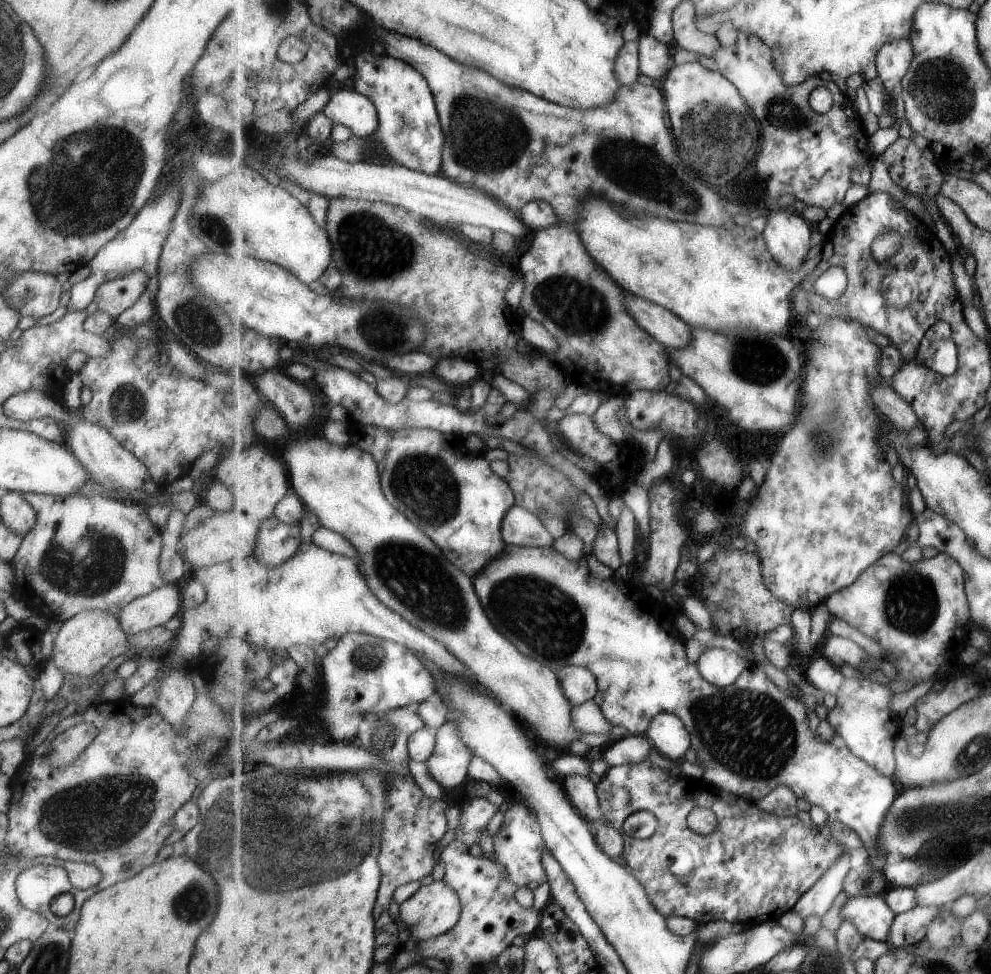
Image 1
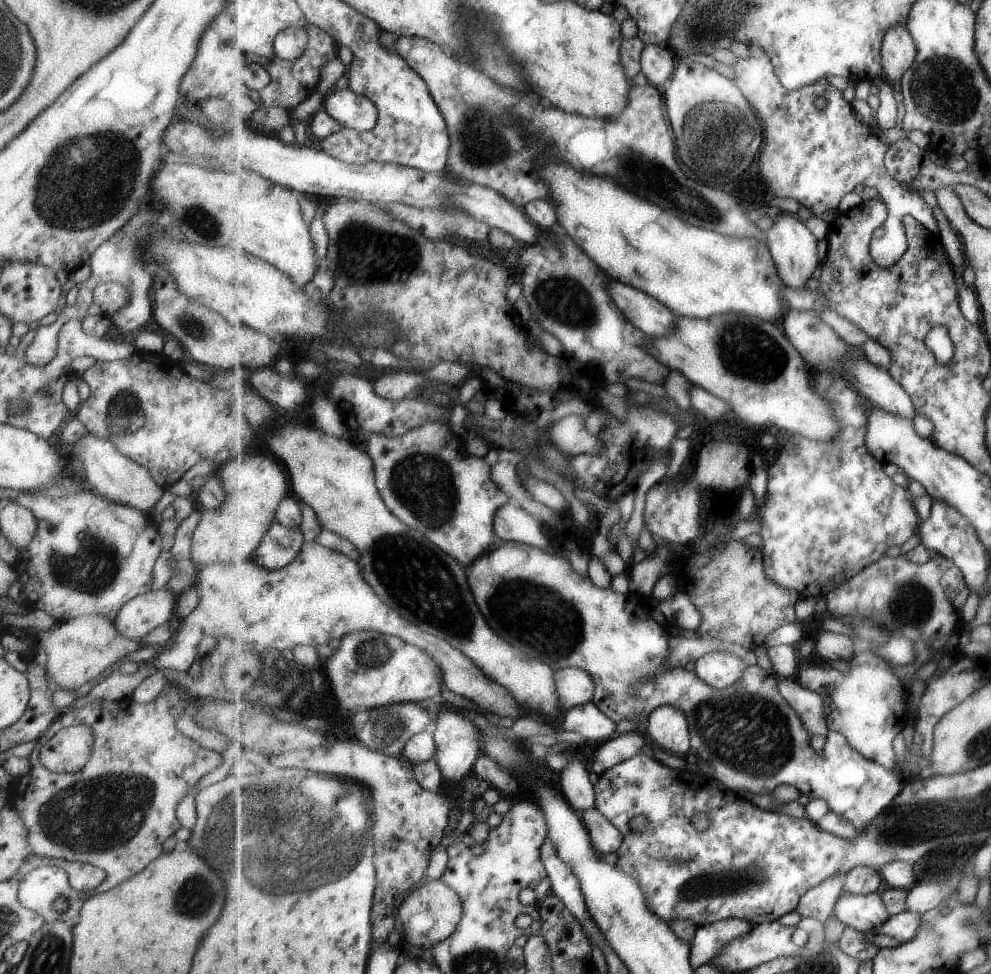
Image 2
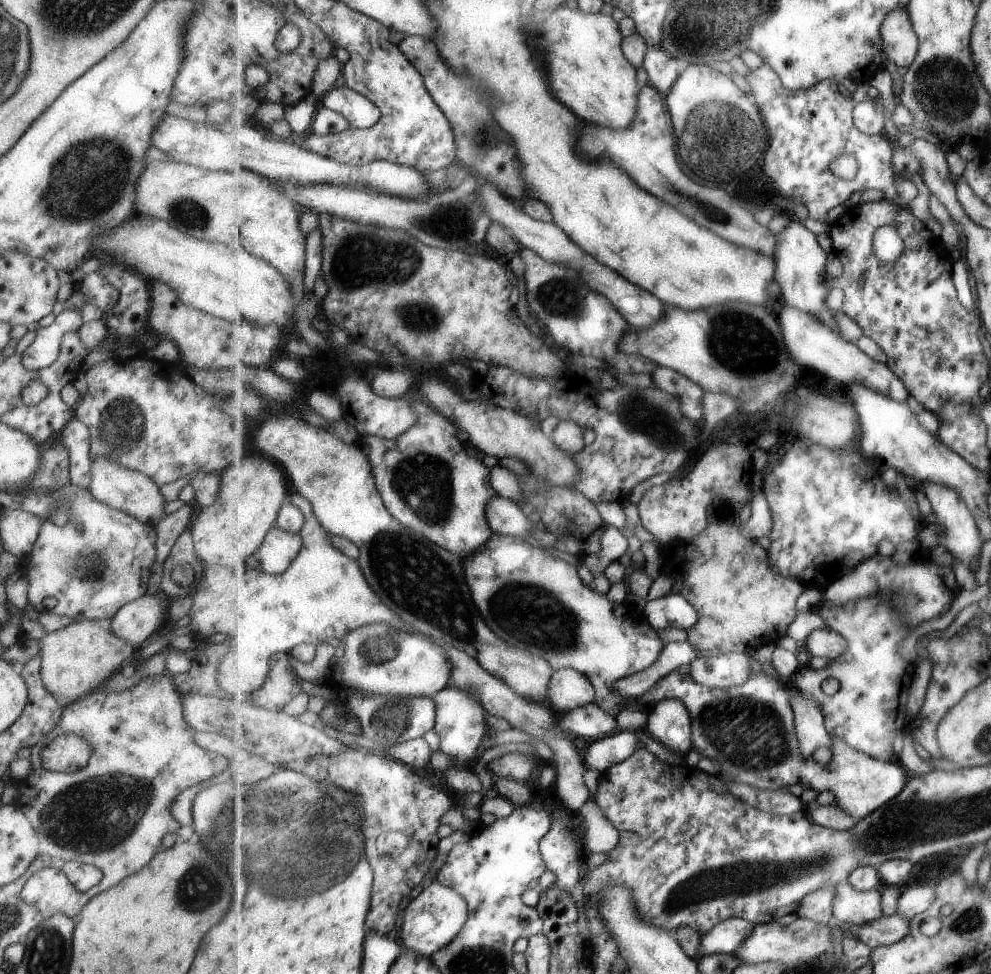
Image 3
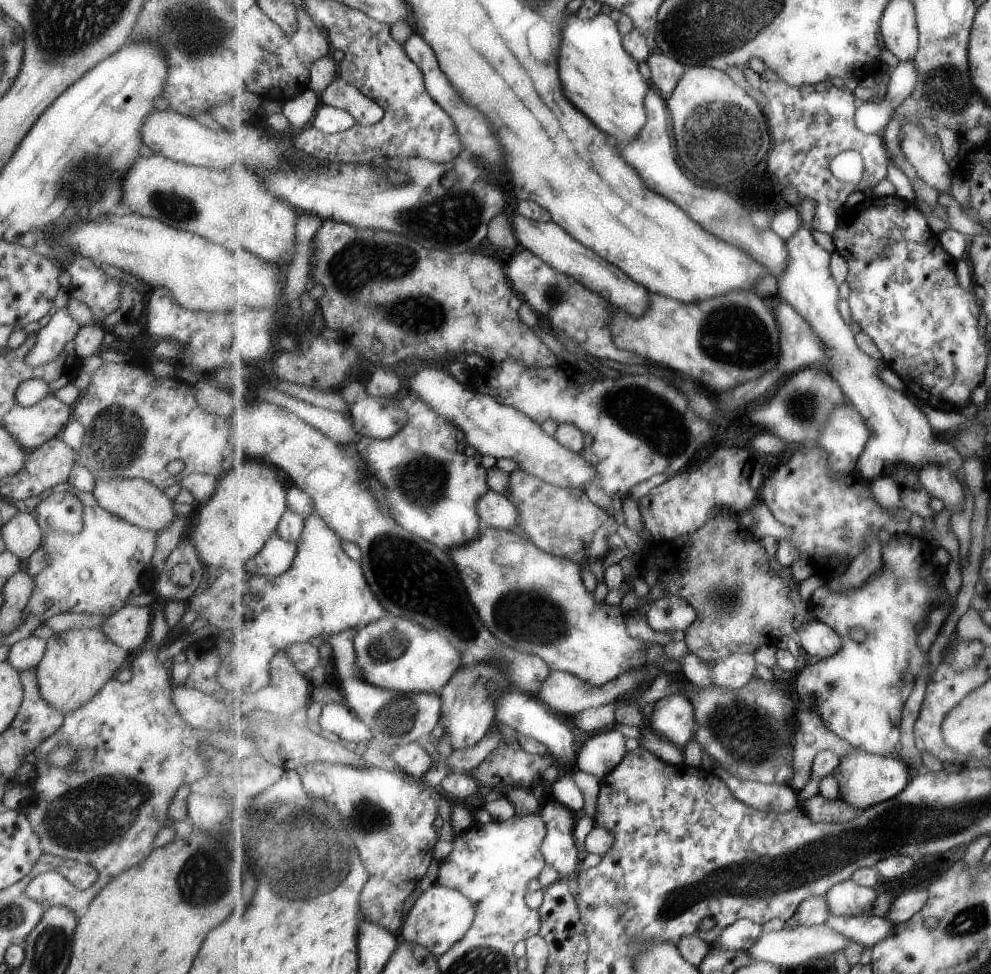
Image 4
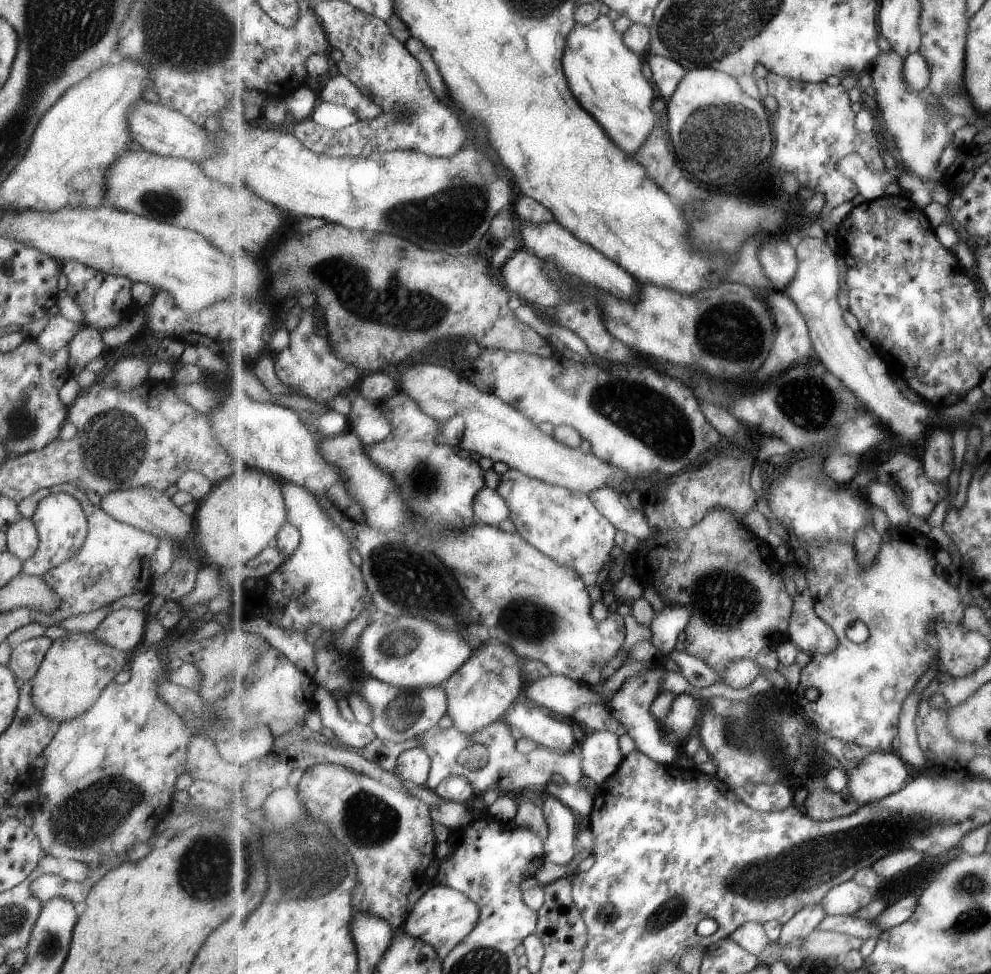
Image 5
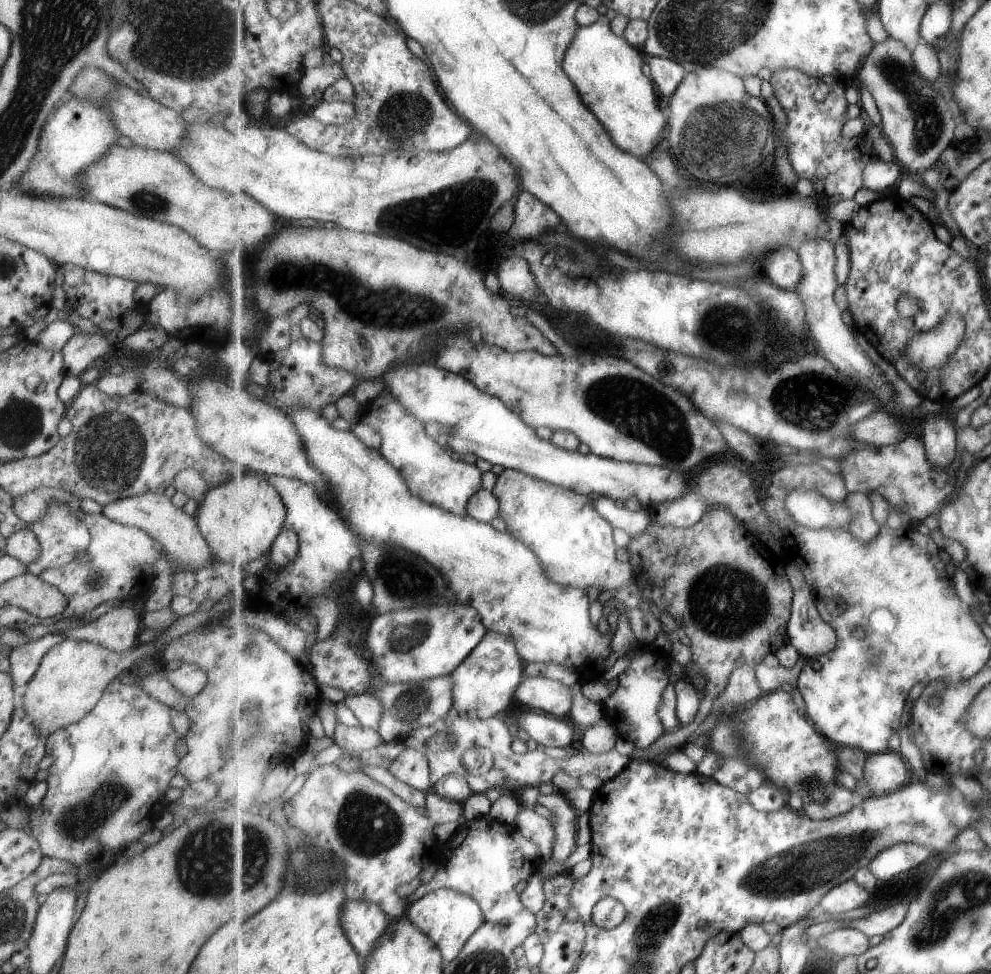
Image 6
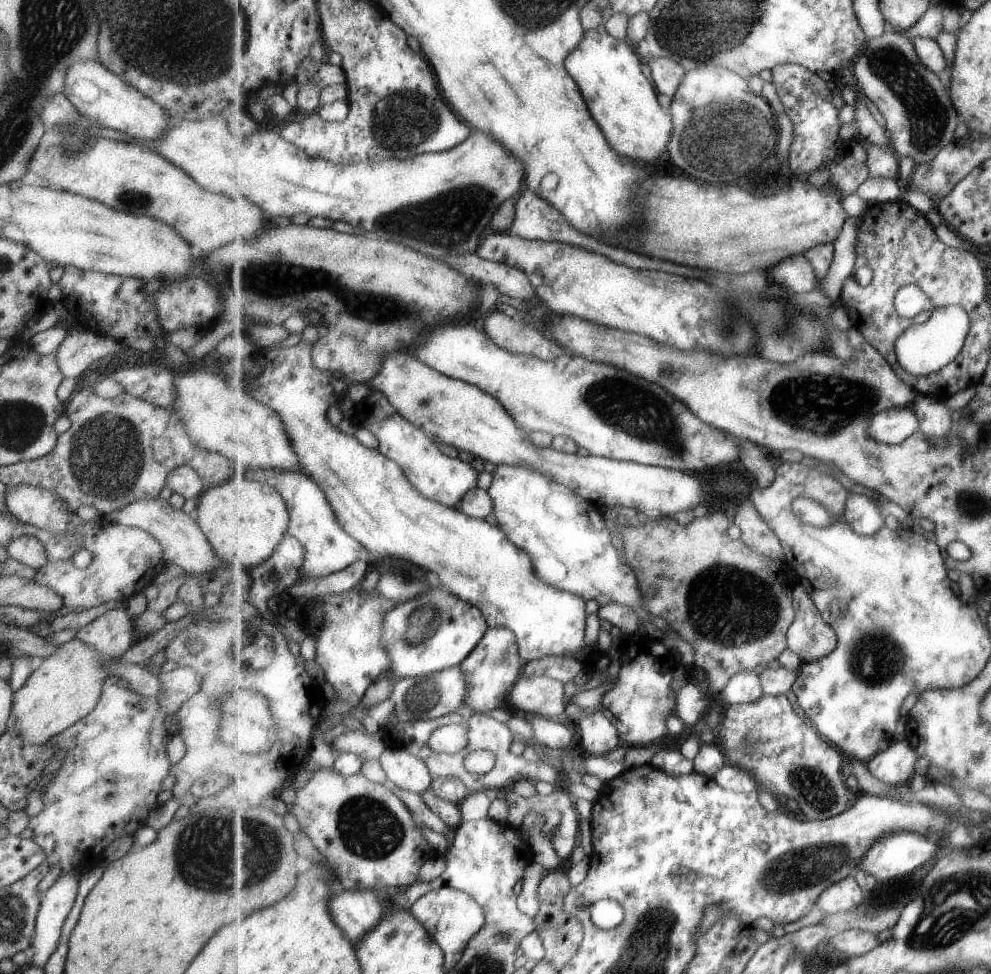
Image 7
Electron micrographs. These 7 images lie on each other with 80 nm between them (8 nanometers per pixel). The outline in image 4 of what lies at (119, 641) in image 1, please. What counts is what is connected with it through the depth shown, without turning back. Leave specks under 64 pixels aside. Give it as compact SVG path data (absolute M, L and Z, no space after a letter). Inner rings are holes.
M71 629L53 633L46 640L41 660L35 668L38 693L58 713L72 713L83 706L109 679L116 676L128 651L113 644L100 629Z

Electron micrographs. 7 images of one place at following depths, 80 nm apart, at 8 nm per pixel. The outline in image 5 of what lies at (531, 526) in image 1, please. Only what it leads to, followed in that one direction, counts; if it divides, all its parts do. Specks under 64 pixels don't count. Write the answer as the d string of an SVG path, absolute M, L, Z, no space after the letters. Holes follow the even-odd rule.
M487 486L477 493L474 511L476 523L494 527L512 515L508 502L498 493L498 490L493 490Z

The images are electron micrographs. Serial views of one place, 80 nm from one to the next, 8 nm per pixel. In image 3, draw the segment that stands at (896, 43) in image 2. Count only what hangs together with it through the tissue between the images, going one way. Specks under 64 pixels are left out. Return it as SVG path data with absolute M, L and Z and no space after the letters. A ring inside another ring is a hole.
M908 8L892 10L882 26L882 50L898 70L908 69L916 61L920 38L914 29Z

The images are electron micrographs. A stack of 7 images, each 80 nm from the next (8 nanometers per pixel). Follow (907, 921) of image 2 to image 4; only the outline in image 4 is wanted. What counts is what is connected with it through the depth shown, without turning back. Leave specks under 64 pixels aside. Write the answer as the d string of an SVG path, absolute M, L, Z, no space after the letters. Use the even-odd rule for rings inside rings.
M831 914L825 924L847 938L871 948L880 943L883 937L888 937L896 927L896 923L887 917L878 917L873 914L856 917Z

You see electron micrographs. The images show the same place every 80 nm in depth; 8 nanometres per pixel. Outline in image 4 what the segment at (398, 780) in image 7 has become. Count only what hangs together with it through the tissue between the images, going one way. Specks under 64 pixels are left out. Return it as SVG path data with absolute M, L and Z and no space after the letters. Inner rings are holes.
M414 743L400 745L392 752L391 758L398 768L419 780L424 780L424 776L434 766L431 754L423 746Z

